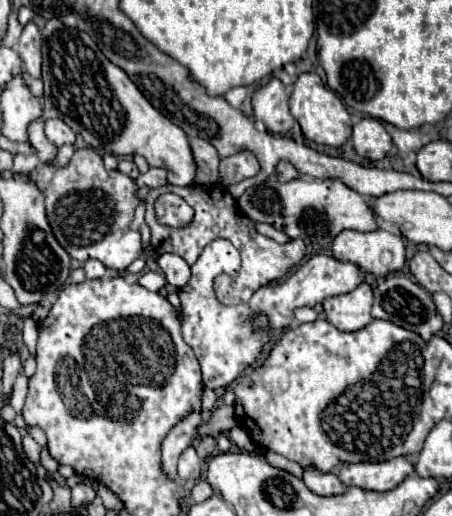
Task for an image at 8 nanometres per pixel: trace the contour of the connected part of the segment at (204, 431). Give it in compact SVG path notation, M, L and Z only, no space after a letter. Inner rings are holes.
M221 404L209 422L205 422L201 428L199 428L199 436L217 436L221 432L229 432L231 428L237 426L237 420L235 420L235 410L233 406L225 406Z

